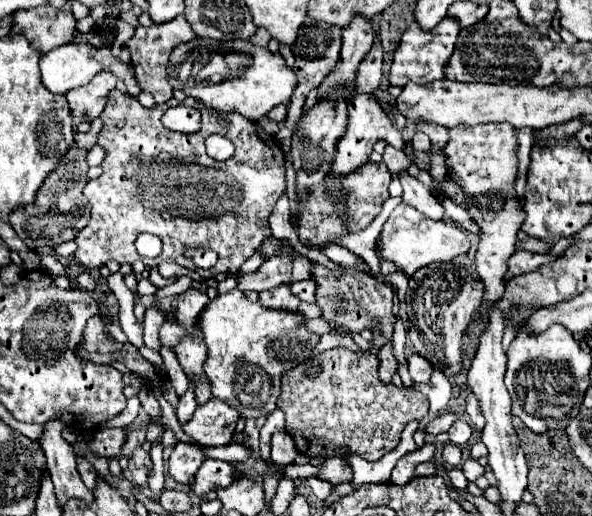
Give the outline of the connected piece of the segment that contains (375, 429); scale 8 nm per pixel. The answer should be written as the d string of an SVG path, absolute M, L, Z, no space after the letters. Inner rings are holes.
M334 348L286 370L282 374L282 392L278 396L276 406L286 416L284 430L292 436L294 446L304 456L338 456L348 464L348 456L358 454L364 460L380 460L386 452L394 450L400 444L400 434L404 426L412 420L420 420L428 414L428 398L412 388L396 388L394 384L382 384L378 378L378 358L370 350L362 350L364 354L356 354L350 348Z

